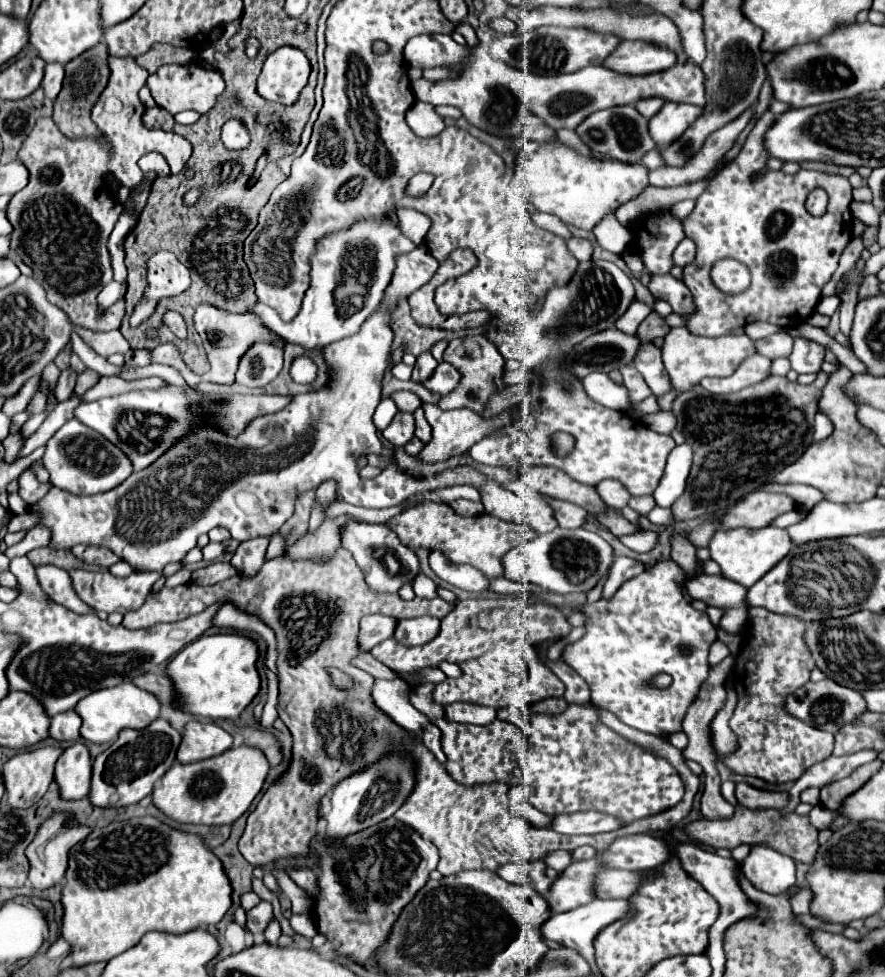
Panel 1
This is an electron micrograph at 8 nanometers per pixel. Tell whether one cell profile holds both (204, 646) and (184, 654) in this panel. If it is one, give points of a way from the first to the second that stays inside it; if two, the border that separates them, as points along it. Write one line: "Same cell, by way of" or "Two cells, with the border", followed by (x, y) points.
Same cell, by way of (194, 651)

